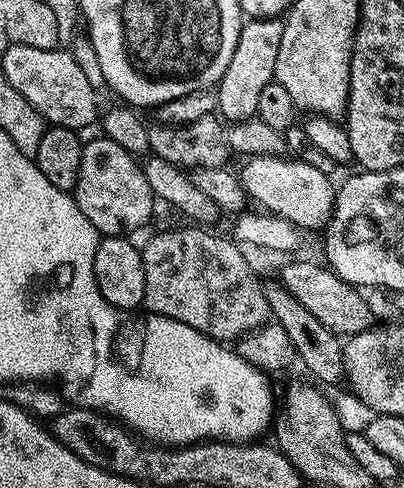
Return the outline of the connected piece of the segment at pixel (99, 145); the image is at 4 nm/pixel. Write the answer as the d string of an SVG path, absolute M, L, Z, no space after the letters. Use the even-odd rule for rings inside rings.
M102 136L83 142L81 172L77 172L73 197L79 213L103 236L134 235L134 230L141 229L157 207L155 193L149 188L149 180L145 180L145 172L136 155Z

